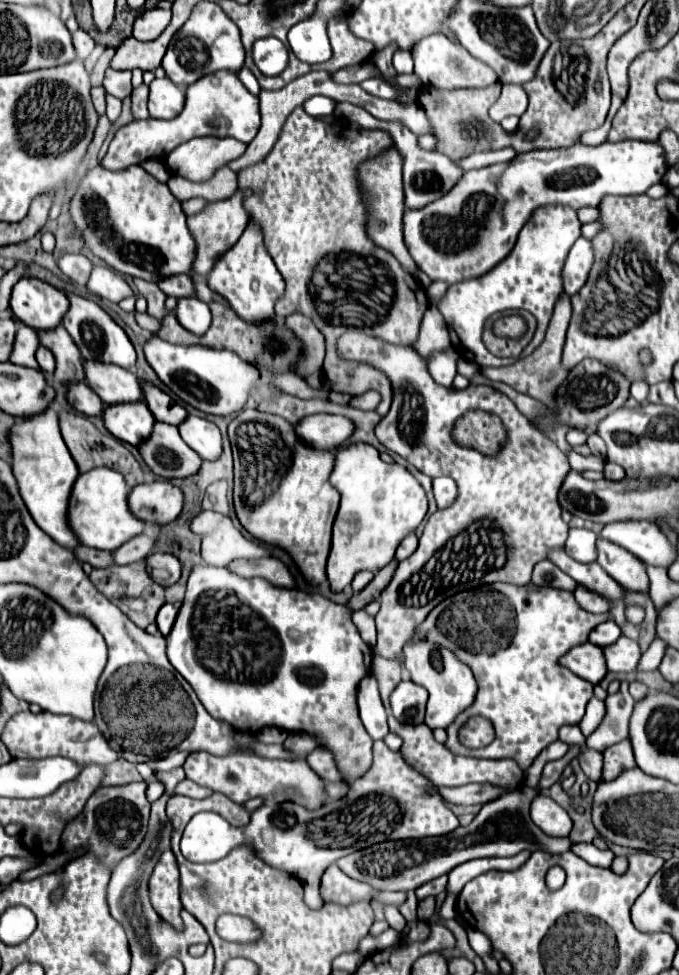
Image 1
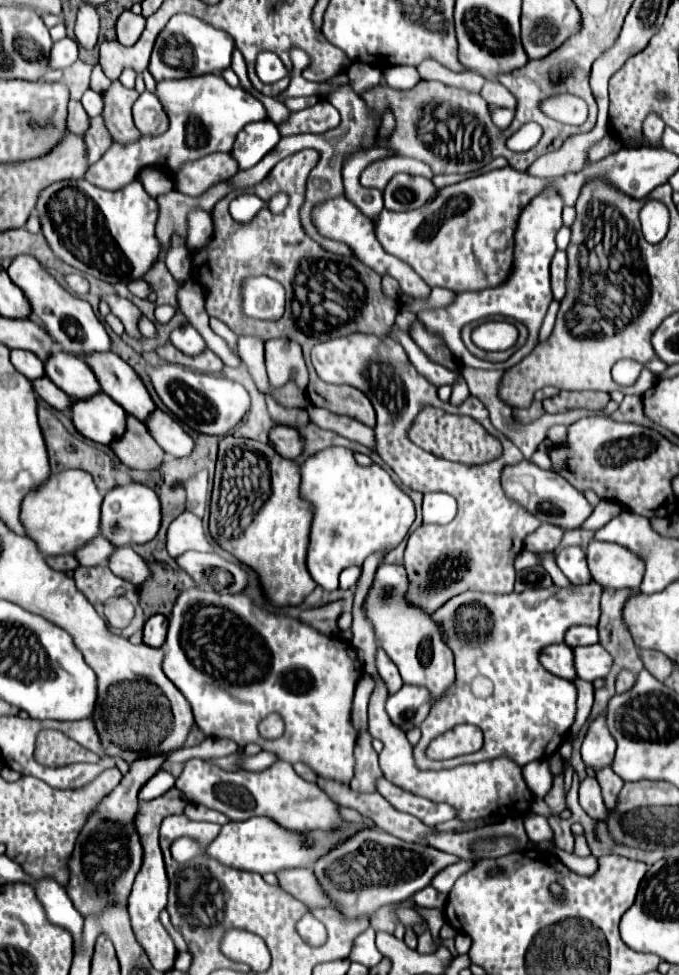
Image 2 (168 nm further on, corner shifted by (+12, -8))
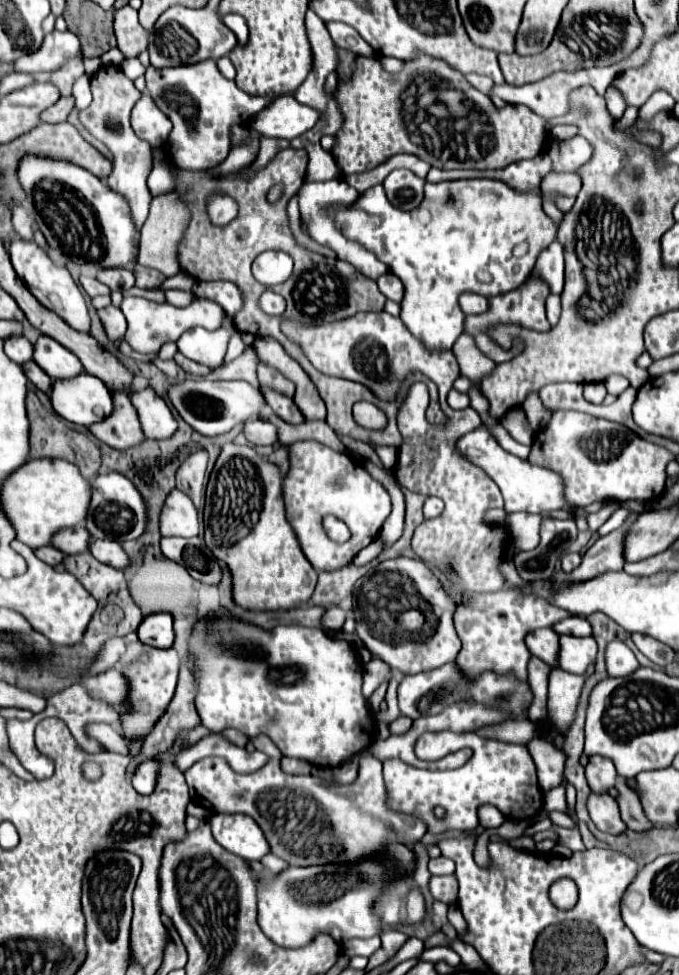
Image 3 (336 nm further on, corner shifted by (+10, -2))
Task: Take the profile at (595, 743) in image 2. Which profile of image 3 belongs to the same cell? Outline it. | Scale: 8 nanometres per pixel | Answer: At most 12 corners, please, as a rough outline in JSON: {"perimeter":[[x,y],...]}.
{"perimeter":[[591,756],[585,776],[591,790],[607,792],[617,772],[609,758]]}

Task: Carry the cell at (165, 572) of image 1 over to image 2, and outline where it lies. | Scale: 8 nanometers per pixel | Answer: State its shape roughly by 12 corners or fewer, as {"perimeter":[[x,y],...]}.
{"perimeter":[[117,548],[109,568],[135,586],[149,578],[133,548]]}

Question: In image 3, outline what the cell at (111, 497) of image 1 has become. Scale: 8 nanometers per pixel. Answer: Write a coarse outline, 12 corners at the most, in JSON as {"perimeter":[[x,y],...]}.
{"perimeter":[[29,460],[5,514],[33,550],[85,522],[91,484],[65,460]]}

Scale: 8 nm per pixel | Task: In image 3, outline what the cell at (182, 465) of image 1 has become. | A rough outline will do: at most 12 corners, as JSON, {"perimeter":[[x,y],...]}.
{"perimeter":[[113,394],[115,410],[89,430],[115,450],[145,442],[129,394]]}

